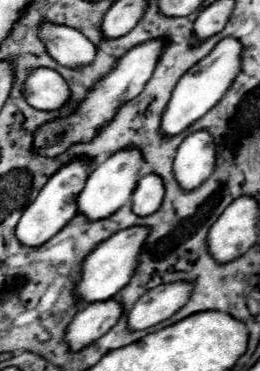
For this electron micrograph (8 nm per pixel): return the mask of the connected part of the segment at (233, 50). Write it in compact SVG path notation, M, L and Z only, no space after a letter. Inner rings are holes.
M227 36L211 50L209 56L205 56L199 64L195 64L195 68L187 70L183 74L183 78L177 82L177 86L173 90L173 96L165 108L165 114L161 118L161 130L167 136L175 136L175 134L183 132L191 122L199 120L205 112L209 112L223 98L223 94L229 90L235 76L239 74L241 54L243 54L243 44L237 38Z

